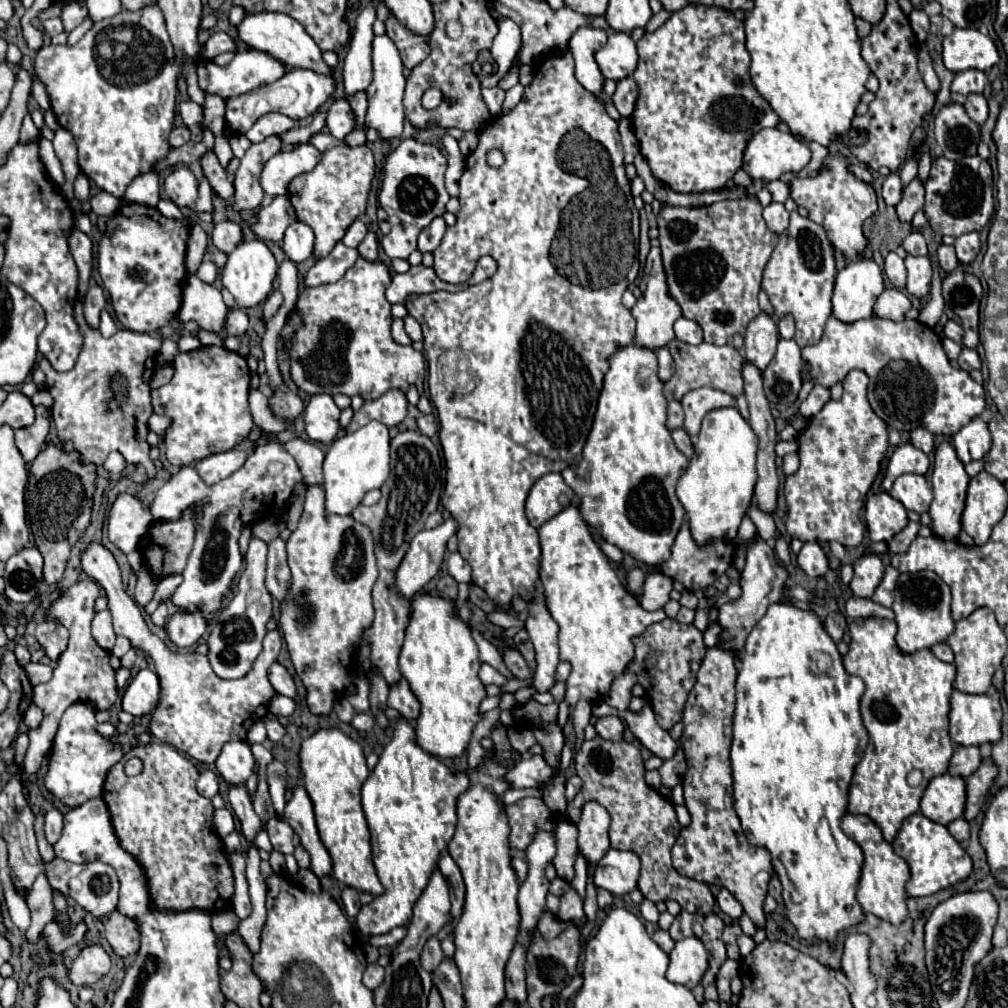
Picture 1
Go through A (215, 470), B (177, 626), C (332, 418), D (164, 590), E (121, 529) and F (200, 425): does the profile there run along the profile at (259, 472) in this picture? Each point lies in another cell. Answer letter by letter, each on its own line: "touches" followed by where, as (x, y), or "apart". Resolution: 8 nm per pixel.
A: touches (223, 478)
B: touches (196, 610)
C: apart
D: touches (177, 586)
E: touches (151, 514)
F: touches (184, 465)

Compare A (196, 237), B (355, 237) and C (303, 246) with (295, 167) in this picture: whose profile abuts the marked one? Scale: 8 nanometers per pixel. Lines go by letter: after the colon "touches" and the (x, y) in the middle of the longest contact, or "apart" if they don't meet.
A: apart
B: apart
C: apart

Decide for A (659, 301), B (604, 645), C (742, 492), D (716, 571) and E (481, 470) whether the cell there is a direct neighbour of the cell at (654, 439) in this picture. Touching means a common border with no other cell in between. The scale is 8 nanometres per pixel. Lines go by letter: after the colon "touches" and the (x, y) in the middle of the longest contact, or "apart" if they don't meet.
A: touches (643, 346)
B: touches (582, 516)
C: touches (676, 493)
D: touches (672, 544)
E: touches (595, 404)

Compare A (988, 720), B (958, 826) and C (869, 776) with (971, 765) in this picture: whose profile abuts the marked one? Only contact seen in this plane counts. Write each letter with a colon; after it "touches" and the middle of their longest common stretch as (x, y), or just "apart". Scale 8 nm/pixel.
A: touches (967, 745)
B: apart
C: touches (950, 758)

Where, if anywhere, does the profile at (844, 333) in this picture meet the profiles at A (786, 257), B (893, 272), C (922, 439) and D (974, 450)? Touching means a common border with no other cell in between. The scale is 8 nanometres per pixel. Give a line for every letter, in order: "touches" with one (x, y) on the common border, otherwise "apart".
A: touches (821, 336)
B: apart
C: touches (925, 428)
D: touches (967, 424)

